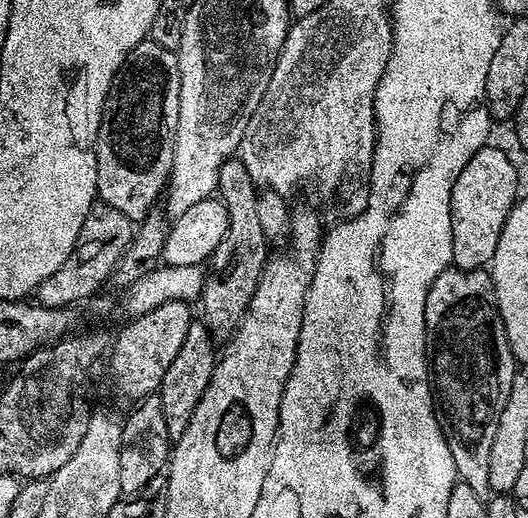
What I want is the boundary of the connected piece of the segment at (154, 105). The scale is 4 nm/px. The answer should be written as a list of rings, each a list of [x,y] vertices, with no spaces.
[[[149,38],[142,40],[127,55],[127,61],[115,75],[107,100],[103,104],[103,117],[95,139],[98,199],[113,206],[113,210],[121,210],[121,214],[125,214],[125,218],[133,222],[143,220],[149,210],[160,203],[169,183],[180,106],[181,74],[178,55],[157,46]]]

